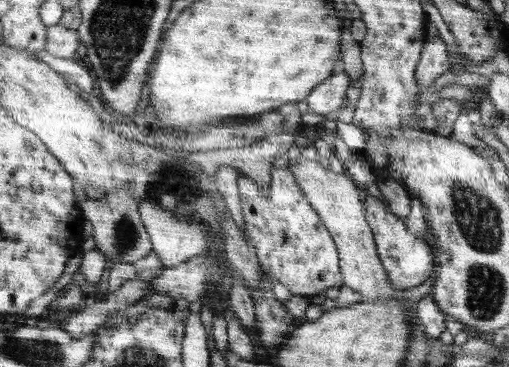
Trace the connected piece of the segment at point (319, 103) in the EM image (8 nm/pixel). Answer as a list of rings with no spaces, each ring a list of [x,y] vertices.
[[[339,70],[337,75],[329,77],[329,80],[325,80],[308,95],[308,111],[323,116],[331,111],[338,111],[350,82],[347,73]]]

